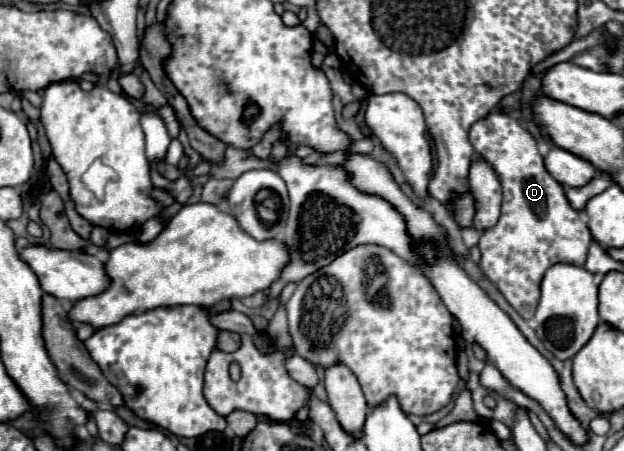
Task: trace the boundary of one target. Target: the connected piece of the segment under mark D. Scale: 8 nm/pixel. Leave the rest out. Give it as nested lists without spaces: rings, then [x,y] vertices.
[[[492,111],[472,125],[470,141],[474,151],[496,169],[504,189],[502,215],[492,229],[484,231],[478,243],[482,251],[482,273],[524,319],[532,319],[546,269],[556,263],[584,265],[592,243],[590,229],[580,221],[578,211],[570,207],[562,185],[546,171],[536,139],[516,119]]]

